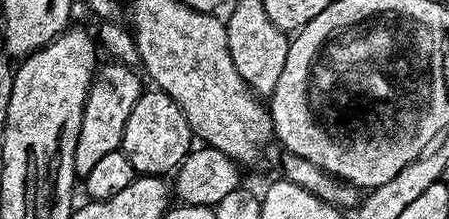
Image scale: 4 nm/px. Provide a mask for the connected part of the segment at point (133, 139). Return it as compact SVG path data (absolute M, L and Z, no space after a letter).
M142 92L135 107L131 107L131 115L127 115L127 127L123 131L120 152L127 155L134 174L160 177L172 174L185 160L195 138L181 108L167 94L152 92Z

